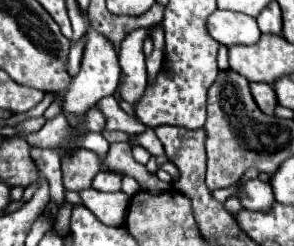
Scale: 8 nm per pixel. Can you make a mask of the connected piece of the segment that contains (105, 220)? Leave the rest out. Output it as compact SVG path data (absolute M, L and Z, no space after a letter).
M88 188L88 190L82 190L80 196L84 206L90 208L90 212L94 212L94 216L102 220L102 224L110 224L110 226L124 224L128 200L130 200L130 196L126 196L124 192L108 194L108 192L98 192L94 188Z

